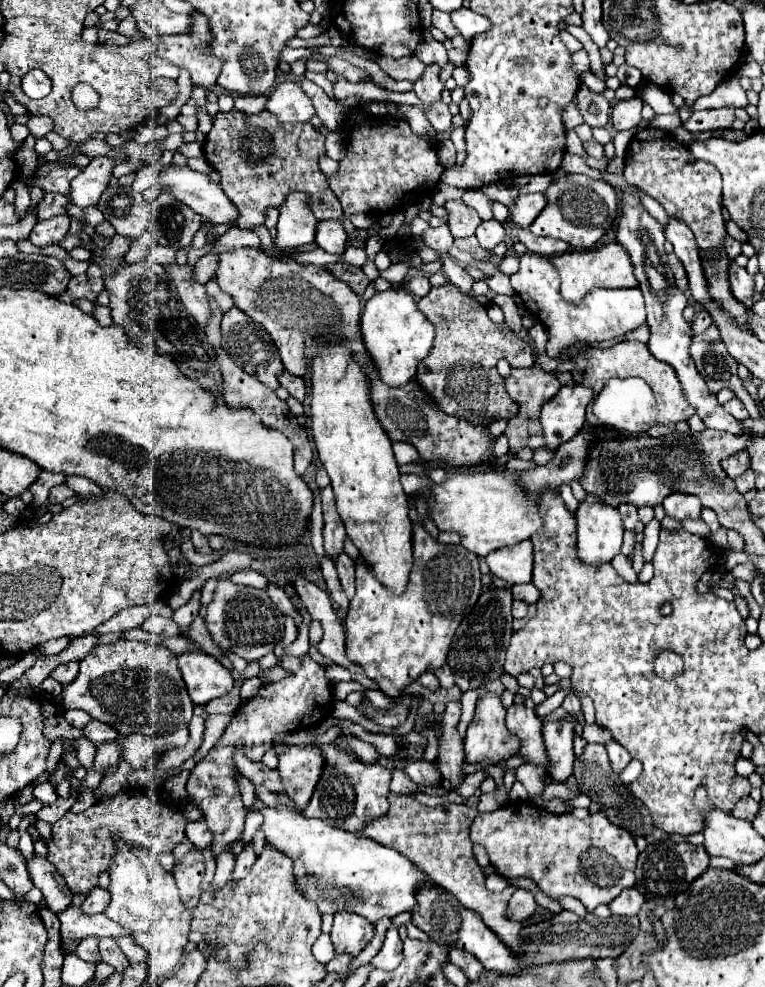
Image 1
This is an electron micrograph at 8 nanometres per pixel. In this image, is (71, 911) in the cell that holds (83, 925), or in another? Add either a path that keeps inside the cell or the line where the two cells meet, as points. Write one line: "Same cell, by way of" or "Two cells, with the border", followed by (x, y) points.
Same cell, by way of (71, 927)

